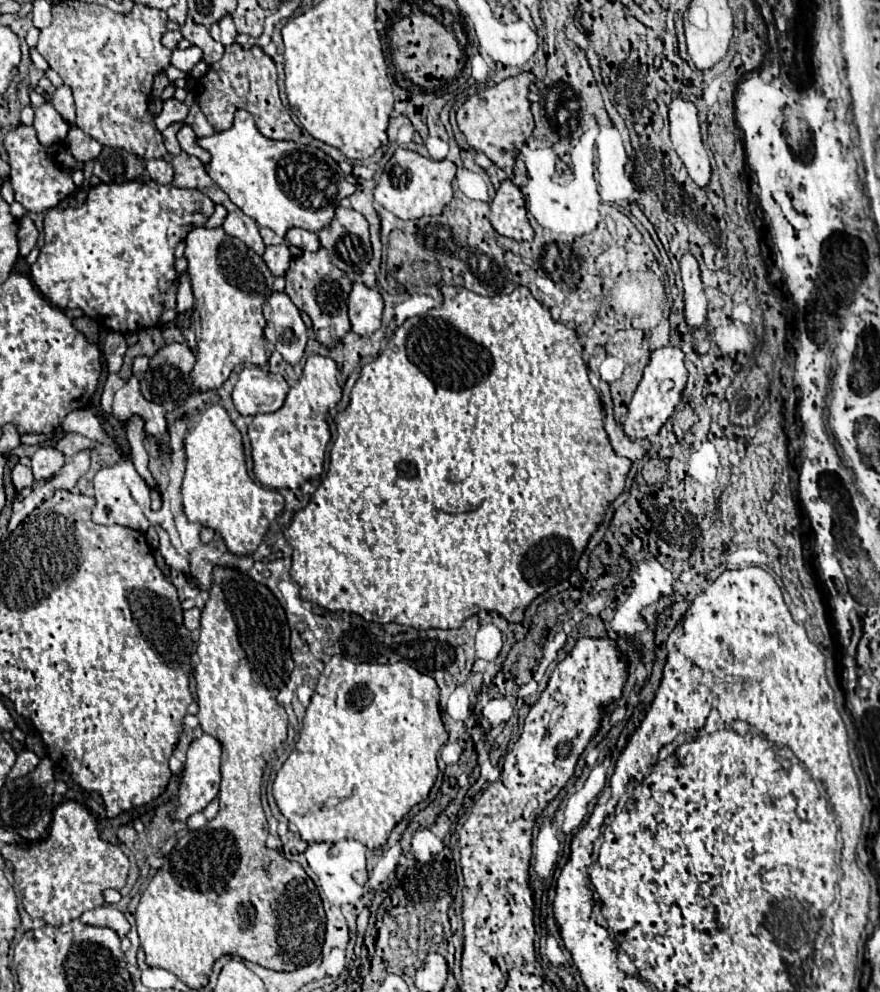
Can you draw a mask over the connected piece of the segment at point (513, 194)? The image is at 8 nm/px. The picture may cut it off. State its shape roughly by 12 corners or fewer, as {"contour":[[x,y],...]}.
{"contour":[[511,179],[491,201],[491,225],[503,237],[533,241],[525,197]]}

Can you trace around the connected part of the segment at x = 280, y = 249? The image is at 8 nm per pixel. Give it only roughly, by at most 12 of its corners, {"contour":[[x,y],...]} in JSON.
{"contour":[[287,243],[267,247],[263,259],[273,275],[285,275]]}

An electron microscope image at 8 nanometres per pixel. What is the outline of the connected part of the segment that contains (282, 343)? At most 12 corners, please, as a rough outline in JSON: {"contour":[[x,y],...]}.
{"contour":[[285,293],[265,301],[265,337],[289,365],[307,343],[301,311]]}

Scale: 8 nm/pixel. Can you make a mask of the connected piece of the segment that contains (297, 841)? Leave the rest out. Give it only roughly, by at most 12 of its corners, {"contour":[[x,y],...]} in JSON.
{"contour":[[290,831],[281,836],[282,852],[289,861],[308,846]]}

